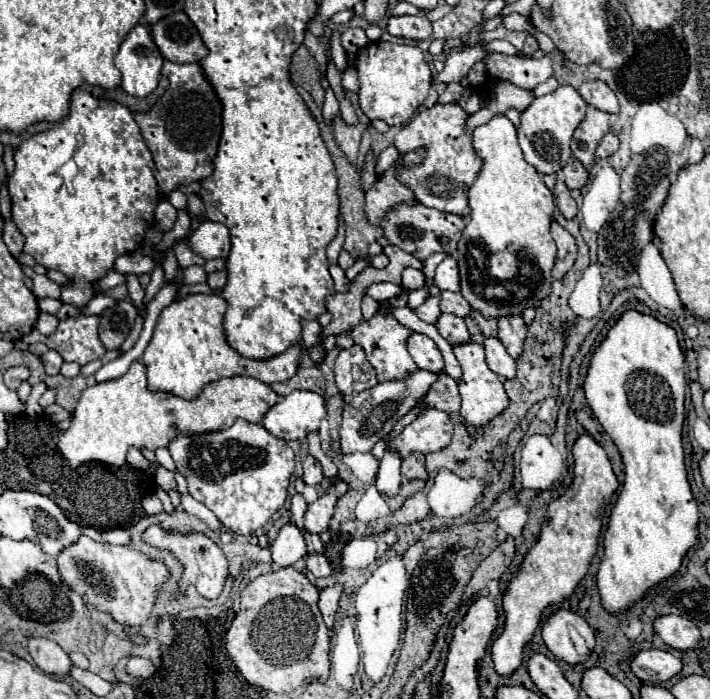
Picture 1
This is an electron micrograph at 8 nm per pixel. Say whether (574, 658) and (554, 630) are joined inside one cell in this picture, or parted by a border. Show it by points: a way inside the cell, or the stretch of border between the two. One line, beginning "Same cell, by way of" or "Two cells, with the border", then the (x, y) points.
Same cell, by way of (556, 648)

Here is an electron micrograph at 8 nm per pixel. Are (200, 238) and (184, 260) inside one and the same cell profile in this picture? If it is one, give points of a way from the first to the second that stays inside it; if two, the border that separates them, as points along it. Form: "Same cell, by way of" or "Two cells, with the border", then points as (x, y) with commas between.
Two cells, with the border (183, 240), (184, 242), (187, 242), (187, 245), (189, 245), (189, 247), (195, 253), (197, 253), (197, 255), (200, 255), (204, 260), (206, 260)

